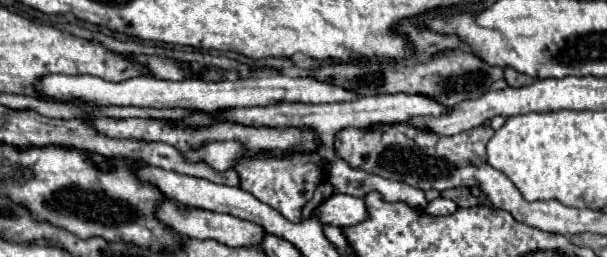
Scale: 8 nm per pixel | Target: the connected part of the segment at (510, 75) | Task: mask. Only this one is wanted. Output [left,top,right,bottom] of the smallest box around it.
[504,67,534,87]

